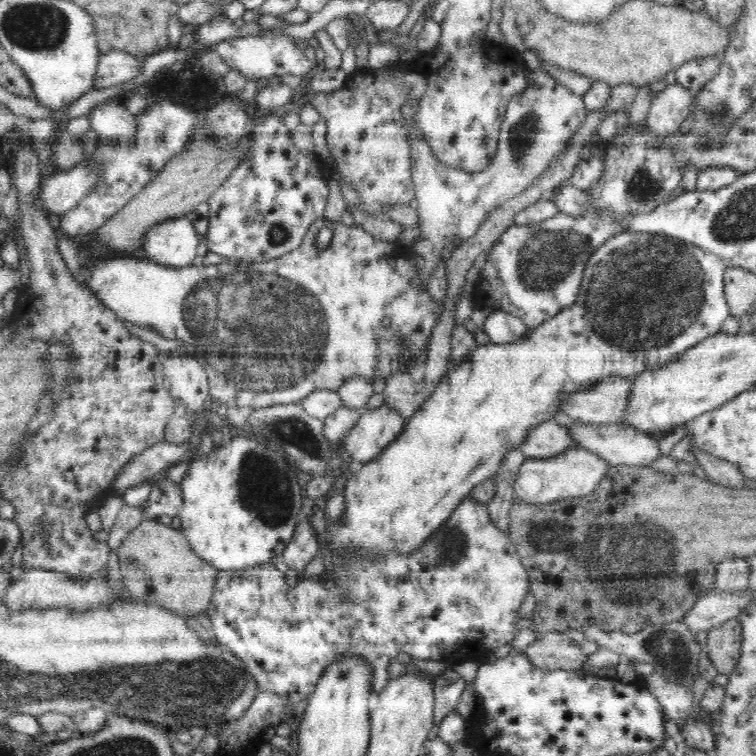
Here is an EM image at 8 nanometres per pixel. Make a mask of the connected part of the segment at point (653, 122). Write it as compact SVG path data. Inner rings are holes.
M678 81L662 84L660 92L652 97L646 126L658 137L675 133L693 110L695 96L692 89L680 85Z

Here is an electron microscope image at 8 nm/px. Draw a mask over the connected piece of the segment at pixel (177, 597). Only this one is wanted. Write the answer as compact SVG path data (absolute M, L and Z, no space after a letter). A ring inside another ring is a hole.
M154 519L142 521L116 552L122 581L134 600L154 603L184 619L207 612L219 571L194 553L182 529Z

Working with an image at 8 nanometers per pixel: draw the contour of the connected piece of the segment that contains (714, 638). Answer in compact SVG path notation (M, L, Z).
M739 617L707 631L708 656L718 673L732 674L741 655L743 628Z

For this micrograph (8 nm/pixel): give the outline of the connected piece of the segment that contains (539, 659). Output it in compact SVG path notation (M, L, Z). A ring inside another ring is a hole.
M554 631L536 639L522 653L544 671L579 670L589 658L568 634Z

